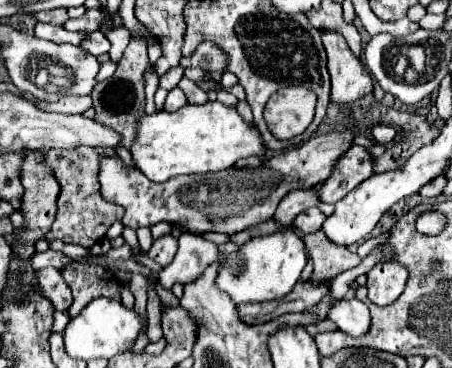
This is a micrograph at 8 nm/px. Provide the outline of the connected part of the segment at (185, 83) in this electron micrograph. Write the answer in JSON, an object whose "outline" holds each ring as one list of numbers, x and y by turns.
{"outline":[[181,78,179,88,185,92,185,98,187,98,189,104,205,104,209,100,207,94,201,88,197,88,195,82,191,82,189,78]]}

